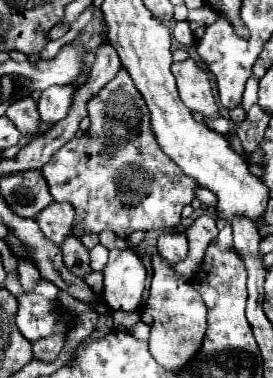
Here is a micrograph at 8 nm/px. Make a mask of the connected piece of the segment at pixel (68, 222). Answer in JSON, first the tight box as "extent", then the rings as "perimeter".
{"extent":[35,201,75,245],"perimeter":[[[53,201],[51,207],[43,209],[35,221],[39,223],[43,235],[53,241],[55,245],[61,245],[65,237],[73,233],[73,223],[75,223],[75,207],[71,203],[57,203]]]}

